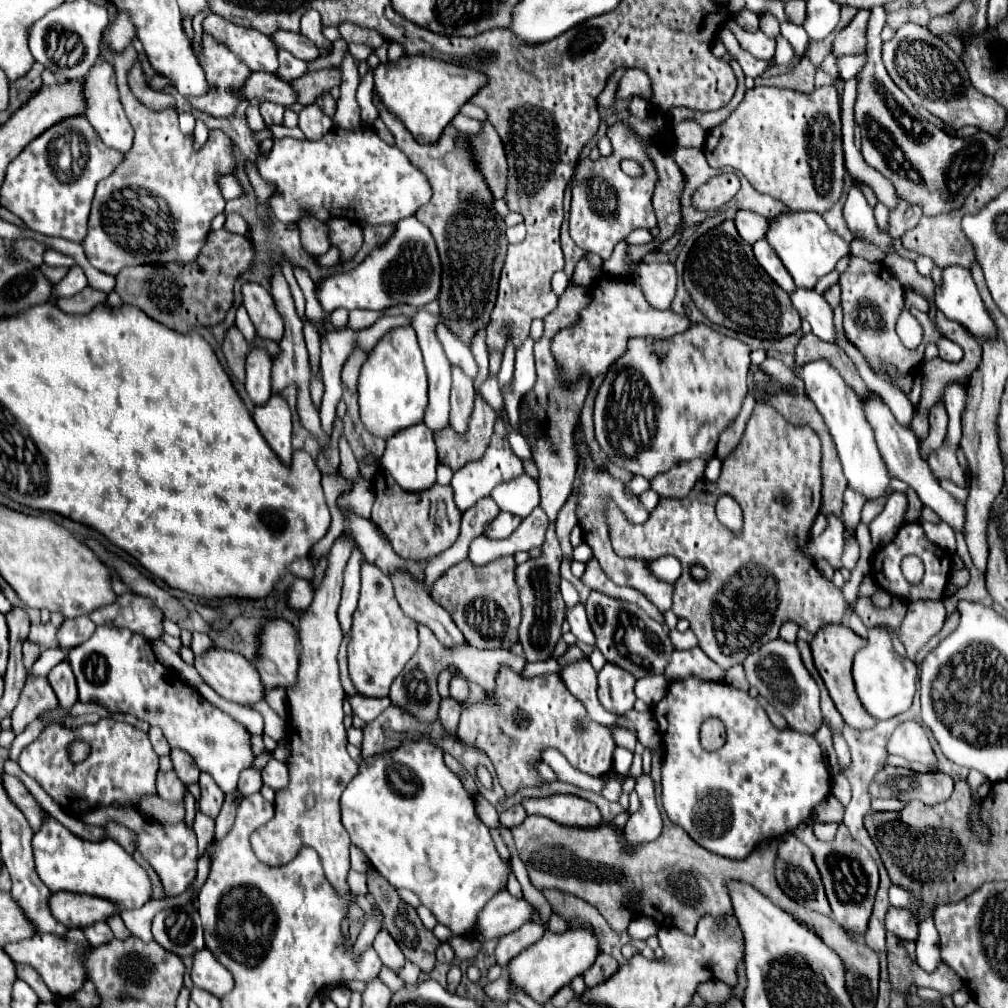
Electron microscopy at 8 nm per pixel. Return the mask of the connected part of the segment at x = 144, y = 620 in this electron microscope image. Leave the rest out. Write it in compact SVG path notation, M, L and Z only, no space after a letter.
M125 593L117 597L115 603L95 609L93 613L89 613L89 619L95 625L113 625L131 629L133 633L143 635L149 641L159 639L159 635L163 633L161 627L163 613L155 607L153 601L135 593Z

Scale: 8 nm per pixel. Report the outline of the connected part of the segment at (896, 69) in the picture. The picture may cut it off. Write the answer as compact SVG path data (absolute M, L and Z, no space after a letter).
M905 23L899 27L895 37L883 43L883 61L895 85L901 87L915 105L925 107L931 115L939 117L949 127L975 127L989 133L993 139L997 139L1005 127L1007 111L1001 109L997 101L985 97L973 87L961 57L953 53L953 49L949 49L947 43L943 43L927 27L917 23Z

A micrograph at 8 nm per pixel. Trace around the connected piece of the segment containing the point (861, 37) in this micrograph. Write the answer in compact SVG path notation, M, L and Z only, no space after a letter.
M859 9L855 19L835 37L833 53L837 57L865 53L865 27L869 21L869 13L869 9Z

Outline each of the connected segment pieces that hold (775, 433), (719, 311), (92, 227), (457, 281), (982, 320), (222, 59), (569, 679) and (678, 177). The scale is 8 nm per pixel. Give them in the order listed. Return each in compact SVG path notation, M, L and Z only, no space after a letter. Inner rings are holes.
M757 403L749 421L747 421L747 427L745 427L745 433L743 433L743 439L739 443L739 447L727 455L727 461L723 463L723 473L719 477L717 483L709 483L709 481L701 481L697 487L695 487L695 499L693 497L687 497L687 499L661 499L659 505L651 511L651 517L647 523L643 525L633 525L625 518L622 511L618 506L609 499L607 505L605 505L605 517L607 517L607 527L609 527L609 539L611 539L611 545L613 545L613 551L619 555L619 557L633 557L633 559L647 559L647 561L653 561L653 559L659 559L663 555L675 555L681 565L683 565L683 573L681 577L677 579L675 583L675 591L673 591L673 613L679 617L679 619L687 619L691 623L691 631L695 633L697 641L699 641L699 647L717 663L721 665L723 669L731 669L733 665L737 663L743 663L745 657L749 653L755 653L757 649L761 649L761 645L773 641L779 637L779 627L787 621L795 621L799 627L807 629L809 633L817 633L819 627L823 625L829 625L829 623L841 623L843 619L843 613L845 609L849 607L849 603L843 599L843 593L841 589L837 589L831 581L827 581L815 567L815 563L805 557L799 547L805 547L807 541L811 539L809 535L809 527L813 523L813 519L817 517L821 509L821 443L819 443L819 437L817 433L805 425L805 427L799 427L799 425L791 425L789 421L785 421L777 409L773 409L771 405L765 405L765 403ZM721 493L729 493L735 501L739 501L741 509L743 509L743 531L741 533L733 533L729 531L725 525L719 523L719 519L715 517L715 501Z
M733 221L713 227L695 241L683 281L697 309L715 325L767 341L779 341L801 329L801 317L789 295L757 265L753 249L741 241Z
M101 45L99 55L105 57L105 61L109 61L115 69L121 105L135 129L135 143L133 143L133 149L127 153L127 157L119 163L115 173L97 185L93 209L89 215L87 237L83 239L83 251L89 259L89 263L97 271L103 271L109 275L117 275L123 267L133 267L133 265L141 265L141 263L167 263L167 261L177 261L183 265L193 263L197 259L197 253L201 251L201 245L205 243L205 237L211 231L211 221L225 209L225 199L219 189L219 177L235 173L237 163L233 157L233 143L222 131L212 130L205 145L197 151L193 147L193 135L181 133L175 109L151 111L133 97L133 93L127 85L127 71L137 61L135 49L123 49L121 53L109 53L109 49L105 49L105 45ZM161 199L169 205L169 211L173 217L173 223L169 223L165 227L161 227Z
M373 93L373 105L379 111L379 117L395 135L397 147L409 157L409 161L419 167L431 187L433 197L431 201L421 207L415 217L425 223L435 241L443 263L441 275L441 295L439 295L439 311L447 321L447 327L465 343L473 339L473 335L483 329L491 317L497 299L497 283L505 263L507 253L507 237L505 237L505 219L493 209L493 195L491 195L491 209L489 209L489 185L483 173L473 161L471 147L459 131L449 125L439 141L421 145L415 137L405 129L405 125L389 113L379 97Z
M951 265L951 267L945 267L943 269L943 275L941 275L941 285L935 287L935 305L937 309L951 321L957 321L961 323L963 327L967 327L975 339L979 343L983 343L985 339L993 339L995 337L995 325L981 301L981 295L973 283L973 277L969 273L969 269L965 267L959 267L959 265Z
M203 33L203 49L195 51L195 57L197 57L199 65L205 71L209 91L205 93L205 97L189 97L187 101L191 103L191 107L195 107L199 111L205 111L205 113L209 113L213 117L231 117L237 111L237 105L243 101L239 91L243 89L245 81L249 79L251 69L233 51L229 51L227 45L217 43L217 39L213 39L207 33Z
M579 641L576 642L576 646L583 651L584 657L575 663L565 665L561 671L561 677L567 689L585 705L593 721L597 721L599 725L614 725L619 717L605 711L597 699L597 673L593 673L593 667L589 663L589 655L594 648Z
M651 147L651 159L657 167L659 181L653 195L653 207L659 227L659 234L647 245L635 245L627 251L627 263L639 263L641 257L657 249L663 241L675 235L681 225L681 193L685 189L685 175L679 165L659 149Z

